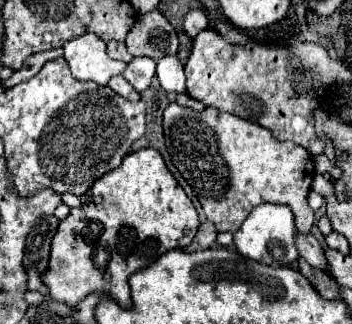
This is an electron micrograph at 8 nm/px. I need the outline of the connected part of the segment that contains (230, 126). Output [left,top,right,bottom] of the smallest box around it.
[164,103,314,233]

